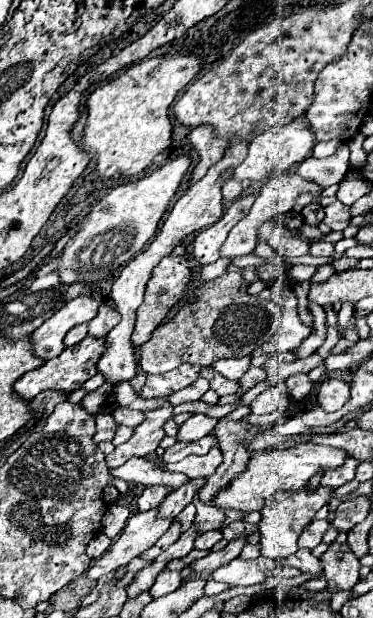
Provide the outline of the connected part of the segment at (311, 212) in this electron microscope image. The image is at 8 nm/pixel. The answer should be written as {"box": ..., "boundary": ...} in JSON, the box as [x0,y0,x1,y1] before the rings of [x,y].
{"box":[302,203,324,225],"boundary":[[[308,203],[302,209],[302,215],[304,215],[308,225],[318,225],[324,219],[324,207],[320,203]]]}

